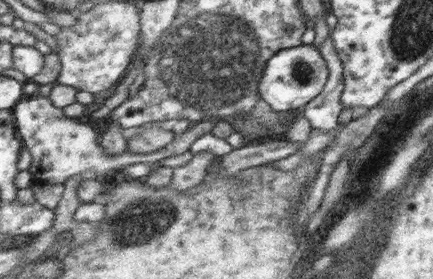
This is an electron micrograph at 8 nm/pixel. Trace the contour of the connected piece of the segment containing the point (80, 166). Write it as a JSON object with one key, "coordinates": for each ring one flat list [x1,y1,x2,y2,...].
{"coordinates":[[25,96,16,109,16,127,20,132,20,137,24,140,24,146,32,154,32,165,29,172,32,180,38,180,42,184,65,184,68,179,86,172,95,172,104,174,110,178,114,177,120,170,124,170,126,165,135,162,144,162,148,164,156,163,164,157,173,157,174,155,184,154,191,150,192,145,198,138,212,132,216,120,207,120,196,124,191,124,184,133,178,134,174,142,152,154,133,154,124,152,118,156,108,154,107,150,98,143,98,134,96,130,86,122,85,119,75,120,73,118,64,118,62,108,54,106,48,97]]}

